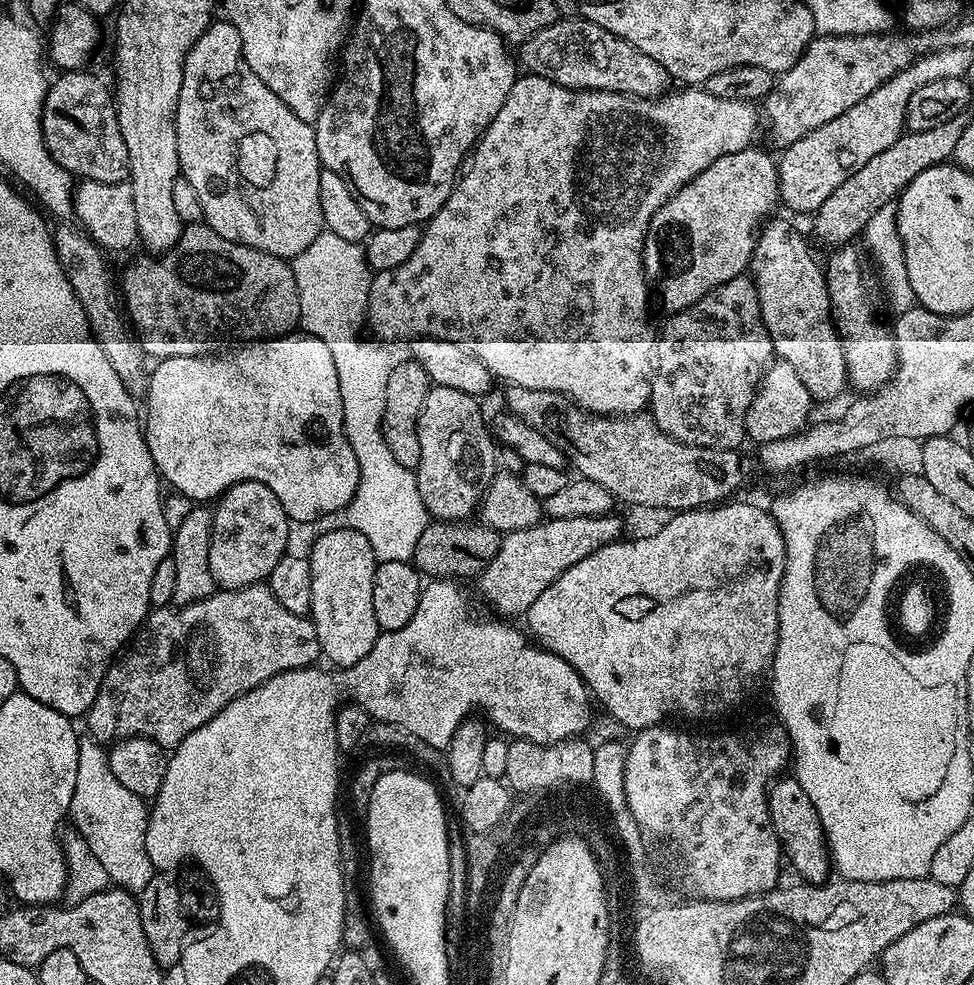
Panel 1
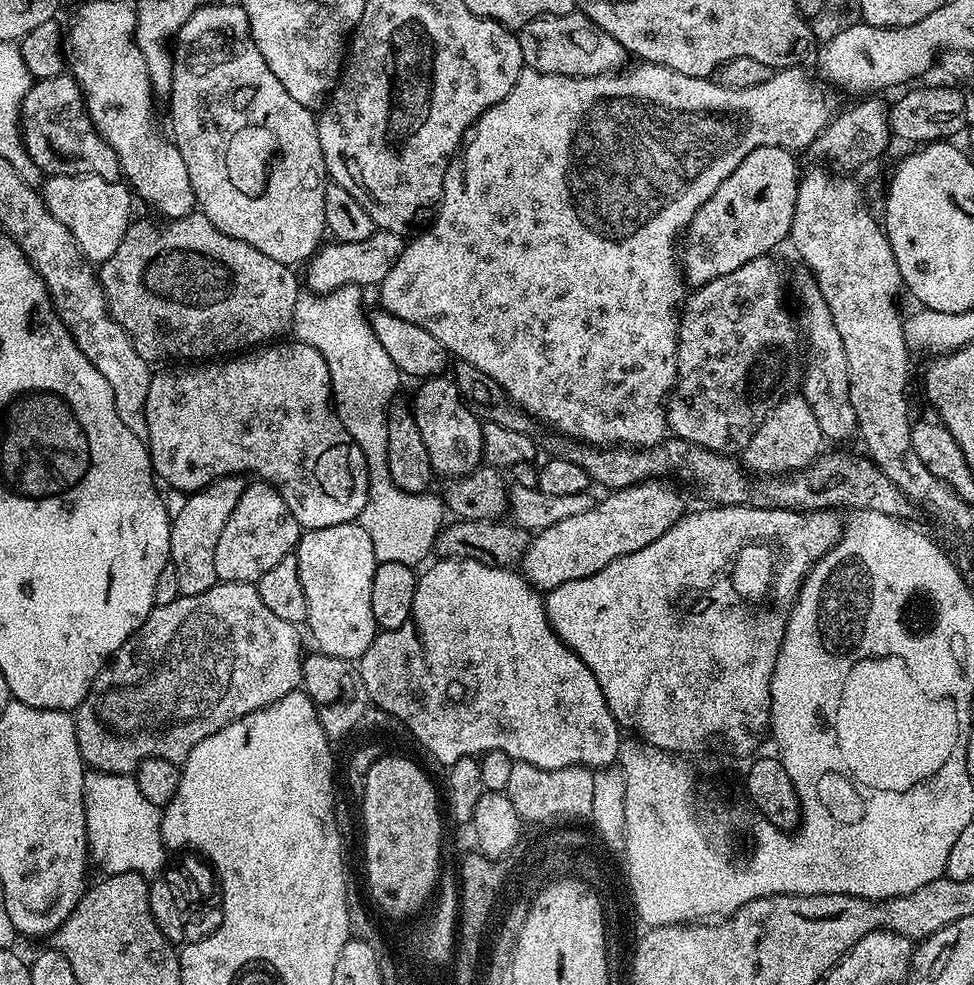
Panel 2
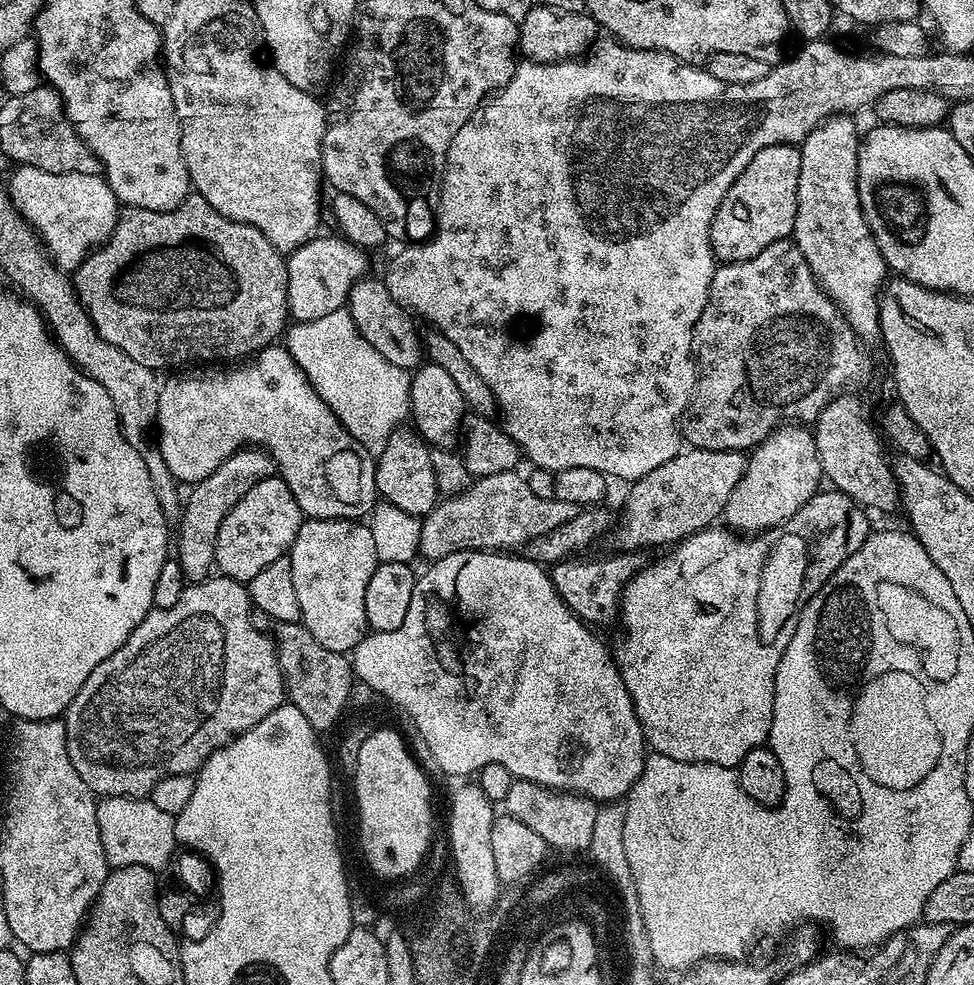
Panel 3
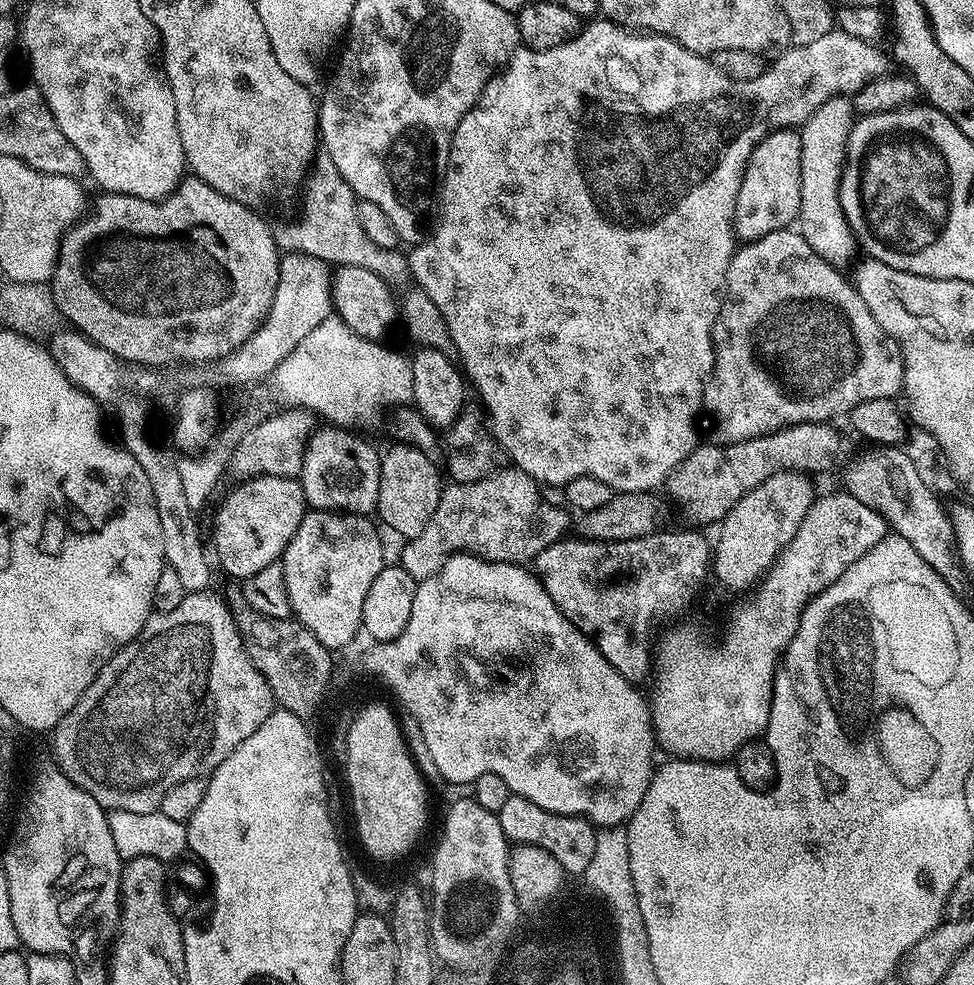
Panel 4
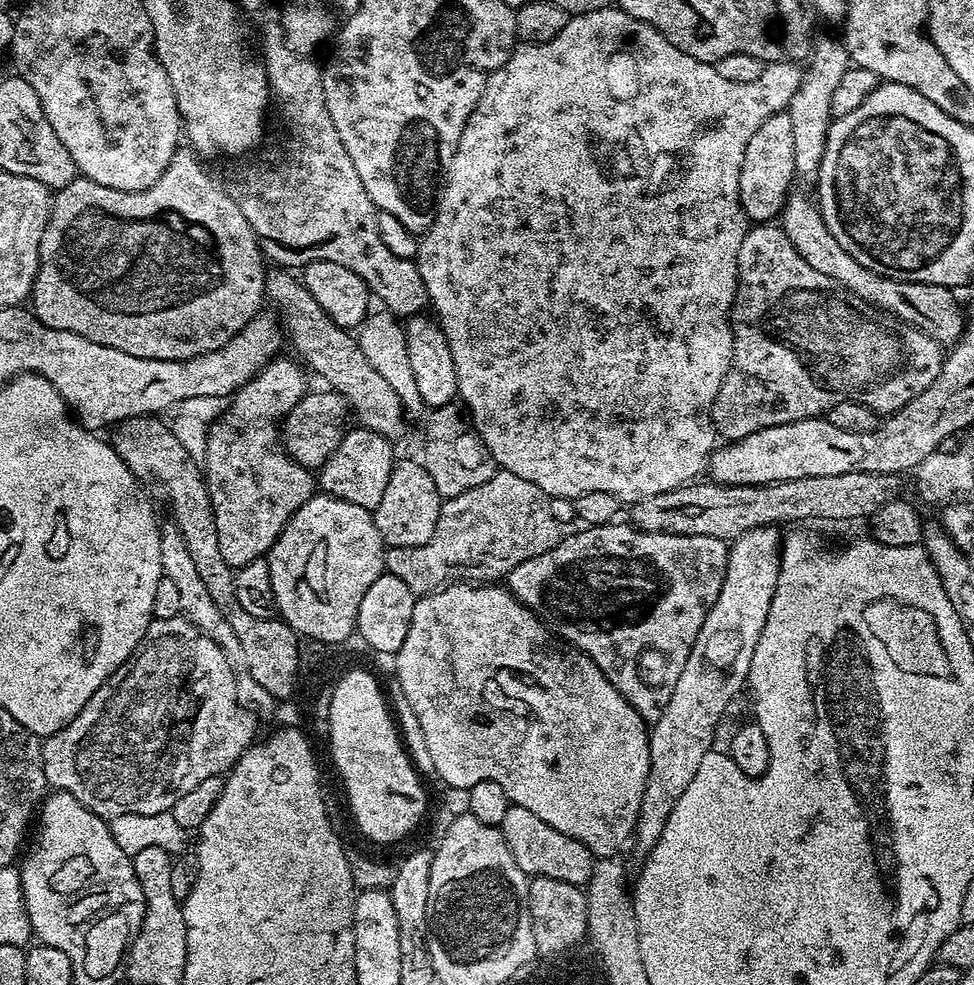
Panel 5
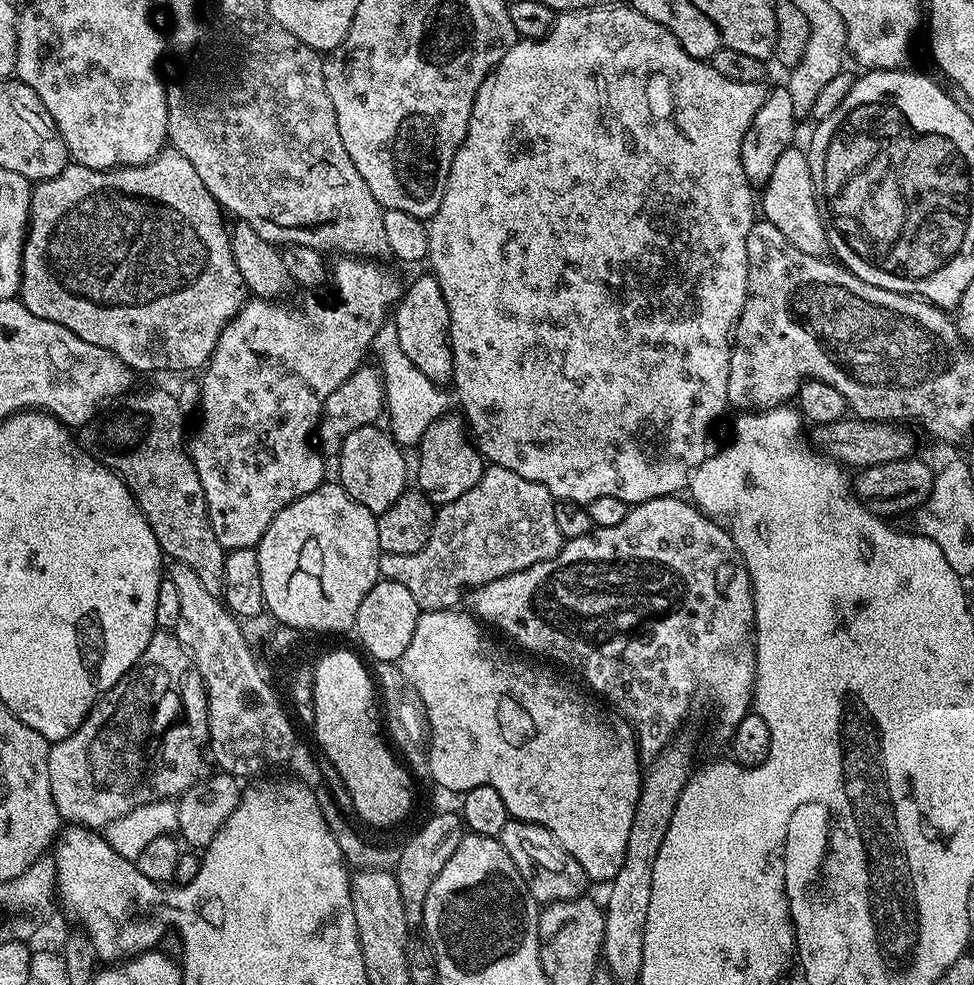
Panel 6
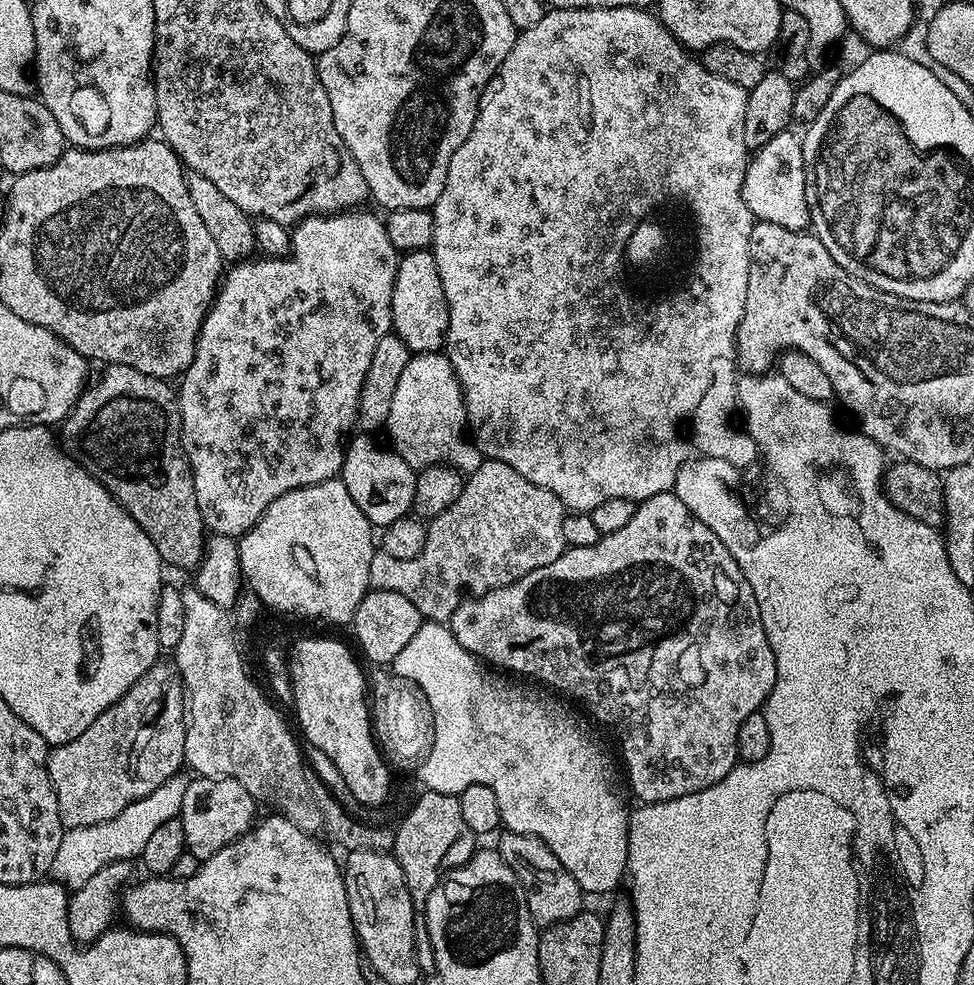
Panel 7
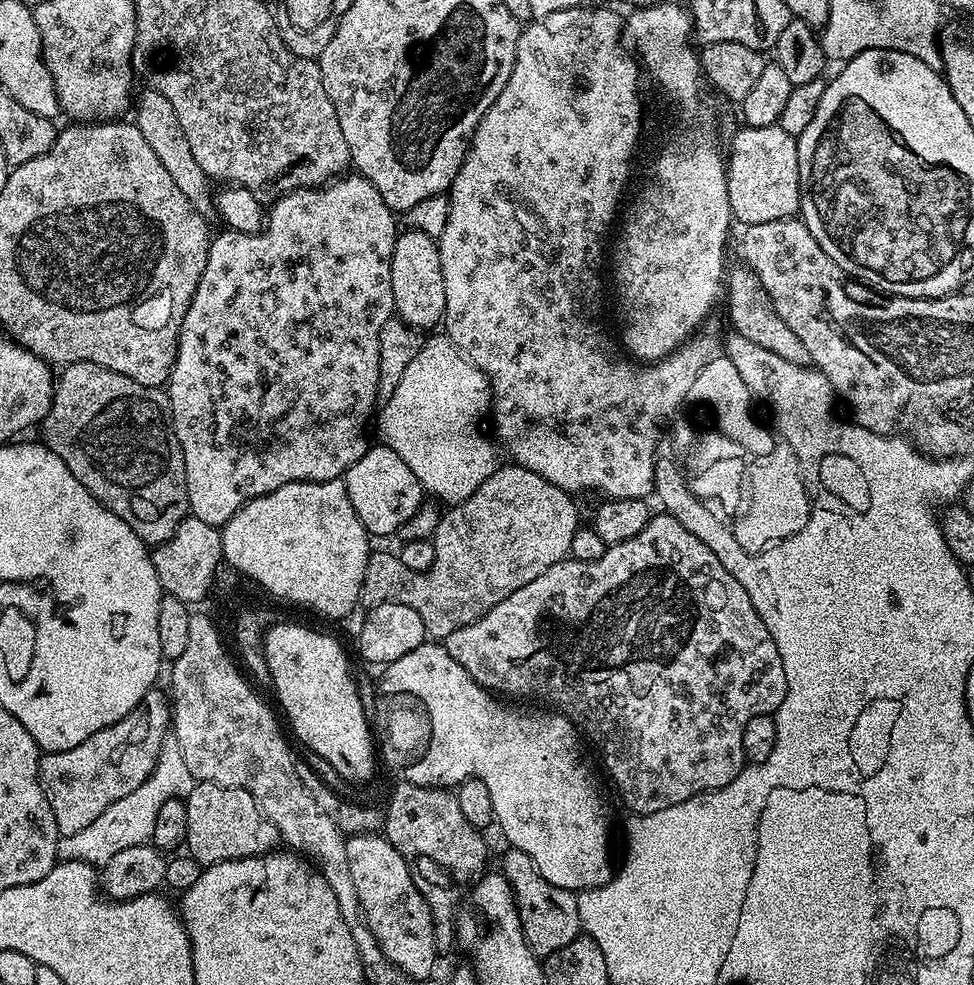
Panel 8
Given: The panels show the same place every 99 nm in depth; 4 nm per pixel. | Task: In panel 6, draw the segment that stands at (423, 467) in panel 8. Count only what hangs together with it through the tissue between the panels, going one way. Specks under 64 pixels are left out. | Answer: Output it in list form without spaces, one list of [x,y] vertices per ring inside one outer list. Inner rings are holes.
[[[385,326],[378,330],[372,343],[372,352],[377,356],[378,367],[384,378],[384,395],[386,397],[386,421],[393,438],[401,446],[419,445],[420,439],[428,431],[434,421],[449,411],[448,396],[441,385],[435,384],[406,354],[402,354],[402,346],[398,346],[398,334],[395,327]]]

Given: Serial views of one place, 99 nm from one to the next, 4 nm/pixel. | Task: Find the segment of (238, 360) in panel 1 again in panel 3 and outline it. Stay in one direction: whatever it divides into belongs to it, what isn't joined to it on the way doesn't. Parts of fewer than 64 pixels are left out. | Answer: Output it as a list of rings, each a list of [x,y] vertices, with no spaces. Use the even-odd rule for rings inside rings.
[[[269,346],[262,348],[255,353],[254,358],[249,359],[247,362],[237,363],[235,366],[208,366],[205,368],[208,368],[205,372],[192,372],[196,370],[185,371],[188,372],[185,376],[176,376],[180,374],[169,375],[172,377],[168,381],[165,379],[161,383],[160,393],[154,397],[158,402],[154,428],[157,433],[160,431],[158,443],[162,450],[162,458],[166,458],[166,466],[170,466],[170,474],[174,474],[177,482],[183,482],[188,486],[197,484],[202,478],[214,474],[214,470],[218,470],[218,466],[226,458],[230,458],[230,454],[234,454],[240,448],[259,446],[276,463],[277,473],[284,479],[286,486],[290,486],[290,494],[294,494],[294,502],[298,502],[298,506],[303,510],[305,517],[313,520],[360,520],[371,513],[378,500],[376,491],[376,461],[374,457],[341,426],[339,418],[325,406],[322,398],[316,393],[315,386],[309,382],[304,371],[294,362],[294,358],[288,353],[287,347]]]

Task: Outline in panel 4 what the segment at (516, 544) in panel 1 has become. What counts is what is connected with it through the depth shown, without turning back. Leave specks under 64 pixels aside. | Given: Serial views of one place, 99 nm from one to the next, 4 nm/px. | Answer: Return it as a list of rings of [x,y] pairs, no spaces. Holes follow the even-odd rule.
[[[831,423],[823,424],[795,424],[789,428],[779,428],[776,432],[767,432],[764,436],[750,438],[746,442],[734,442],[733,444],[701,443],[683,462],[676,467],[676,471],[668,477],[666,489],[676,499],[678,507],[684,511],[688,520],[693,520],[693,525],[712,524],[724,519],[724,515],[750,490],[754,490],[762,482],[779,472],[824,472],[832,468],[840,459],[843,461],[849,455],[848,444],[840,437],[840,432]]]

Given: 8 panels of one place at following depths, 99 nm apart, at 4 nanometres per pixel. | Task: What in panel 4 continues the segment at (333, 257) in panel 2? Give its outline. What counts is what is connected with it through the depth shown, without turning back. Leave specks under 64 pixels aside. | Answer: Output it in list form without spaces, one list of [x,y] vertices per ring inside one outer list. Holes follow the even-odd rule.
[[[297,252],[283,253],[278,266],[278,286],[274,290],[274,302],[270,306],[268,317],[258,326],[258,330],[254,330],[254,334],[250,334],[250,338],[246,342],[242,342],[242,346],[238,346],[238,350],[226,354],[221,360],[185,367],[181,371],[184,373],[180,376],[181,389],[240,388],[243,384],[255,386],[267,380],[268,375],[278,366],[278,362],[282,362],[286,358],[286,354],[290,354],[290,350],[294,350],[294,346],[298,346],[298,342],[302,342],[302,338],[306,338],[306,334],[310,334],[310,330],[316,329],[322,322],[326,322],[328,316],[333,315],[332,277],[333,273],[330,271],[329,265],[322,263],[318,258],[310,258],[306,254]]]

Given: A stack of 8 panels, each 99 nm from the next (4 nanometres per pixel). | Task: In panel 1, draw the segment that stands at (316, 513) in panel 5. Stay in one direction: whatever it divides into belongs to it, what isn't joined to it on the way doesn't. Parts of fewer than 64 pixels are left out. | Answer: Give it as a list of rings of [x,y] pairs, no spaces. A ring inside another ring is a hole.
[[[341,526],[322,533],[313,542],[308,561],[312,571],[310,619],[318,634],[323,659],[325,661],[328,659],[327,663],[337,669],[354,666],[354,662],[362,662],[362,658],[370,654],[370,646],[374,646],[381,633],[378,618],[374,618],[374,570],[378,563],[374,550],[370,550],[370,542],[366,542],[366,534],[358,534],[358,530]]]

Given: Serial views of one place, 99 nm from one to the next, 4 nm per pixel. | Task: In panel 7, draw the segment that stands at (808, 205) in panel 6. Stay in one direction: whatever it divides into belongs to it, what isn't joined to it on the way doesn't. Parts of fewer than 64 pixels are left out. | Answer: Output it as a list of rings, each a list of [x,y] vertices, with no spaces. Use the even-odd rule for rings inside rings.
[[[792,130],[779,132],[755,151],[742,182],[742,198],[746,198],[746,206],[750,206],[756,220],[774,222],[774,226],[786,226],[786,230],[795,232],[809,227],[804,145],[799,135],[795,136]]]

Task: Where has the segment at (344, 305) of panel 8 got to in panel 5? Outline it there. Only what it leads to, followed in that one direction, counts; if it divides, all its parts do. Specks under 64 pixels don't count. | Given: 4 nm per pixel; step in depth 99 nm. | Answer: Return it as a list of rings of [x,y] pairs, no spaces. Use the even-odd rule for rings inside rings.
[[[273,358],[254,379],[247,380],[241,388],[232,393],[227,401],[226,410],[208,429],[206,438],[202,471],[208,493],[212,495],[218,546],[222,549],[222,558],[226,558],[226,562],[234,570],[246,566],[246,562],[267,557],[278,534],[282,534],[286,522],[290,522],[292,515],[318,488],[313,473],[298,462],[294,462],[281,446],[282,432],[278,425],[288,415],[289,410],[304,397],[306,385],[304,385],[305,369],[295,359],[292,359],[293,361],[280,359]]]

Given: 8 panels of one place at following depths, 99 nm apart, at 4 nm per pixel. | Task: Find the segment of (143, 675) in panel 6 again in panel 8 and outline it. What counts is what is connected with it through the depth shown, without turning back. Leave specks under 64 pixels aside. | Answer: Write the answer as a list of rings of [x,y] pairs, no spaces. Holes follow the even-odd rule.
[[[159,690],[147,692],[144,702],[126,718],[90,734],[86,742],[78,742],[65,752],[44,752],[40,757],[40,782],[54,814],[60,836],[78,834],[90,826],[102,810],[114,806],[118,798],[134,794],[156,765],[166,737],[170,732],[170,700]]]

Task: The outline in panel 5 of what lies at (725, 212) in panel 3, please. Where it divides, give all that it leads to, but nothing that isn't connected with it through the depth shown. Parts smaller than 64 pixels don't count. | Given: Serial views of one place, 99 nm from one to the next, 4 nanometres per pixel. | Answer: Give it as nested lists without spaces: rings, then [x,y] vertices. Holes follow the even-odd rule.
[[[782,111],[766,118],[766,122],[754,130],[750,142],[746,142],[746,154],[738,174],[738,194],[745,217],[752,222],[775,221],[783,213],[793,191],[792,180],[796,179],[794,126],[790,123],[787,111]]]

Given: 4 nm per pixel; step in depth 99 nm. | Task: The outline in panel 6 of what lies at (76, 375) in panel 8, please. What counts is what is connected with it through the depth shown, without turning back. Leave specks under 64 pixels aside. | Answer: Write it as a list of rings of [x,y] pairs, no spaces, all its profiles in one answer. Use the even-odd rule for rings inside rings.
[[[152,388],[145,396],[136,395],[125,395],[119,401],[120,409],[117,412],[94,418],[79,429],[78,443],[94,459],[101,460],[112,473],[122,478],[122,482],[136,499],[136,505],[142,510],[150,530],[154,530],[154,538],[158,538],[161,553],[167,559],[169,556],[169,561],[190,566],[190,570],[198,574],[202,586],[206,586],[206,590],[210,590],[212,596],[223,597],[226,549],[220,545],[218,538],[214,538],[214,530],[210,526],[206,494],[202,490],[202,482],[192,461],[186,436],[184,440],[185,413],[182,411],[182,405],[175,395],[171,396],[164,388]]]

